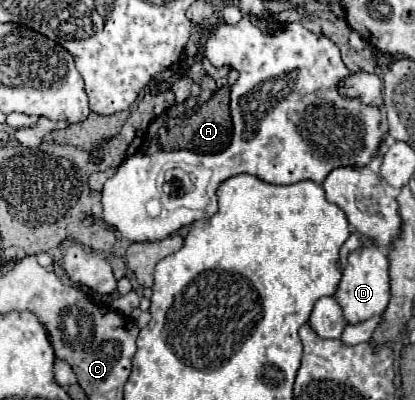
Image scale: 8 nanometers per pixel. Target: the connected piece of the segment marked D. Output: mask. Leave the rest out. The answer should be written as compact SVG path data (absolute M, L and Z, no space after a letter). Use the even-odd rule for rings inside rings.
M367 245L349 255L349 265L343 269L343 277L335 291L335 299L349 325L363 323L375 315L381 315L389 303L389 261L381 247Z

